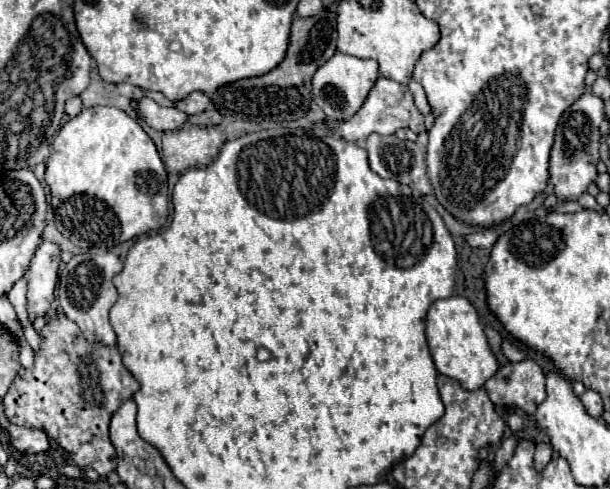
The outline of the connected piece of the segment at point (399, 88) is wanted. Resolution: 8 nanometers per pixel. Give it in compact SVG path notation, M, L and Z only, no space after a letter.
M379 77L373 85L373 89L369 91L363 107L349 119L345 121L333 121L333 119L325 119L325 125L329 129L329 133L333 135L339 135L339 137L345 137L347 141L351 143L357 143L357 141L363 141L369 137L369 133L379 133L379 135L393 135L397 129L401 127L409 127L413 129L415 133L421 133L425 131L423 127L423 115L417 111L415 103L413 103L413 95L409 93L407 85L403 83L397 83L393 79L387 79L387 77Z

